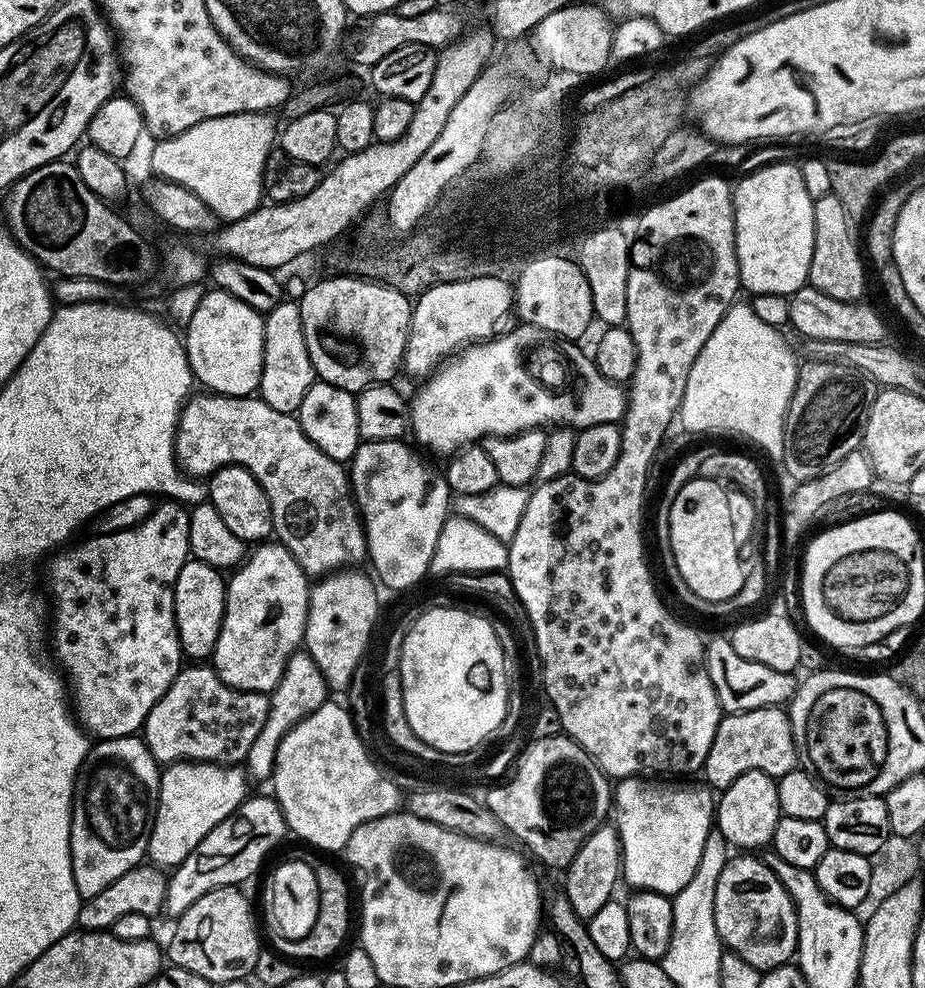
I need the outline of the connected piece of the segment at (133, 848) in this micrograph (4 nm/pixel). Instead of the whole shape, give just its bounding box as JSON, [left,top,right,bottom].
[70,734,161,897]

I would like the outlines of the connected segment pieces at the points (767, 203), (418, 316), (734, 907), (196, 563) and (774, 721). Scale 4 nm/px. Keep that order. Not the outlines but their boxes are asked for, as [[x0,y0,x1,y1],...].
[[732,162,814,297],[402,277,518,378],[714,854,797,970],[174,558,225,662],[702,706,797,790]]

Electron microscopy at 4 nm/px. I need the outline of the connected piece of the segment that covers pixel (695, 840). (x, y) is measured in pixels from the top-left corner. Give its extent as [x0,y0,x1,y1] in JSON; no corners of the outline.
[614,776,714,897]

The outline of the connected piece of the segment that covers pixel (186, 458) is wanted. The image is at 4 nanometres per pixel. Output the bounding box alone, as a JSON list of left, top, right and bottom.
[176,394,368,578]

